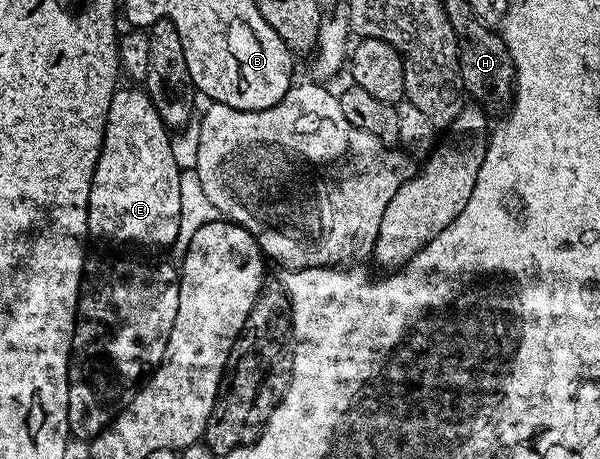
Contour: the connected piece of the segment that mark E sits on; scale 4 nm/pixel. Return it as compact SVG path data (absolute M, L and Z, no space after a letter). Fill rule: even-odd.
M116 90L109 105L107 124L103 134L103 148L93 173L87 230L99 239L116 239L119 243L140 243L143 247L170 248L181 225L181 166L175 160L176 148L171 146L172 136L161 121L153 101L146 90Z

